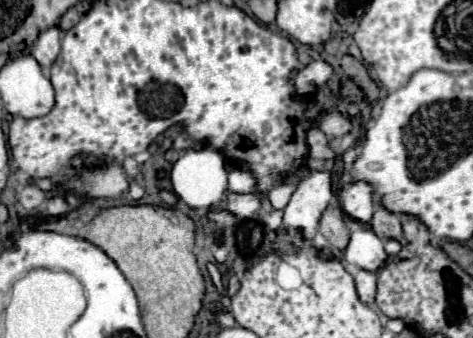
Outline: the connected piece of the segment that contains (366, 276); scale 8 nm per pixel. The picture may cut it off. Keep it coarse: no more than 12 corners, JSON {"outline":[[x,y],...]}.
{"outline":[[352,270],[358,298],[368,306],[376,298],[376,274]]}

